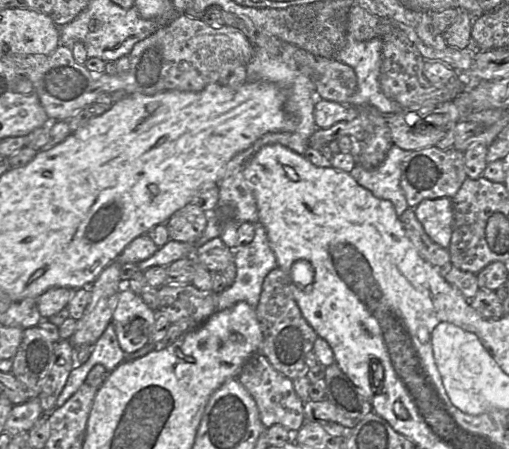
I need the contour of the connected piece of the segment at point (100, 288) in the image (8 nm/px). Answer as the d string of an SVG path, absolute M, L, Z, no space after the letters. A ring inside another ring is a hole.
M113 261L89 287L92 295L91 301L83 316L77 320L74 334L68 339L74 348L95 345L111 323L122 287L121 267L118 261Z

